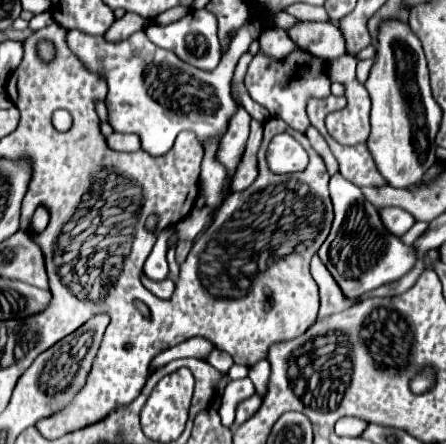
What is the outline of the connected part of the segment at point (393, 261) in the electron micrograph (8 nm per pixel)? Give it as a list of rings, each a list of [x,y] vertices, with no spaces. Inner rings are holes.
[[[341,173],[331,177],[329,191],[335,207],[335,219],[329,237],[319,249],[319,257],[329,269],[329,273],[335,277],[343,293],[347,297],[357,297],[407,275],[419,259],[417,249],[413,245],[405,245],[393,233],[387,233],[379,217],[379,209],[369,203],[363,191],[351,181],[347,181]]]

